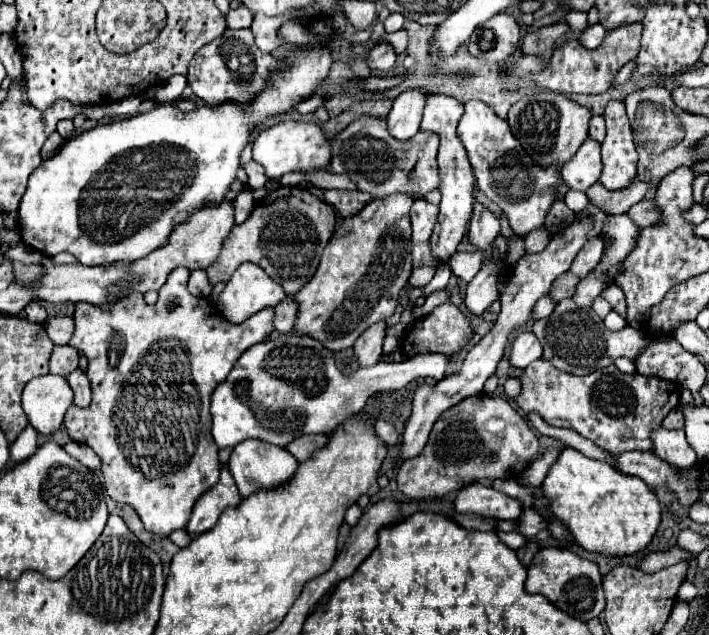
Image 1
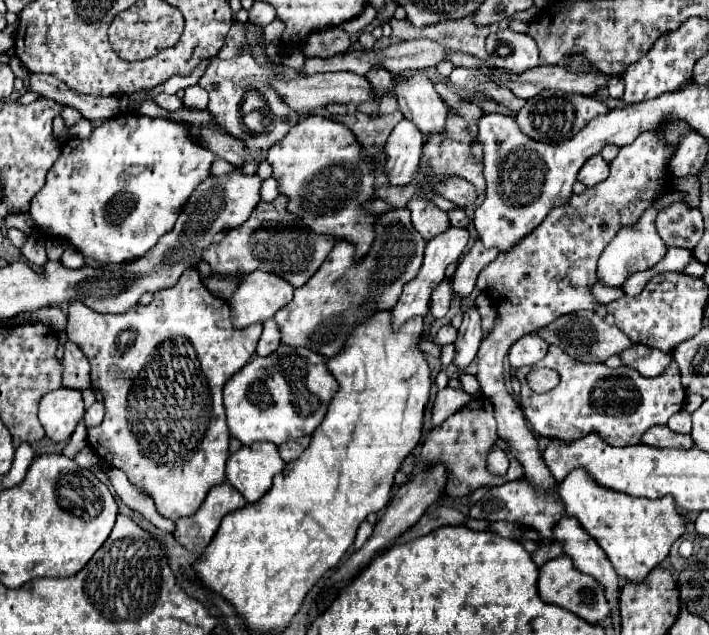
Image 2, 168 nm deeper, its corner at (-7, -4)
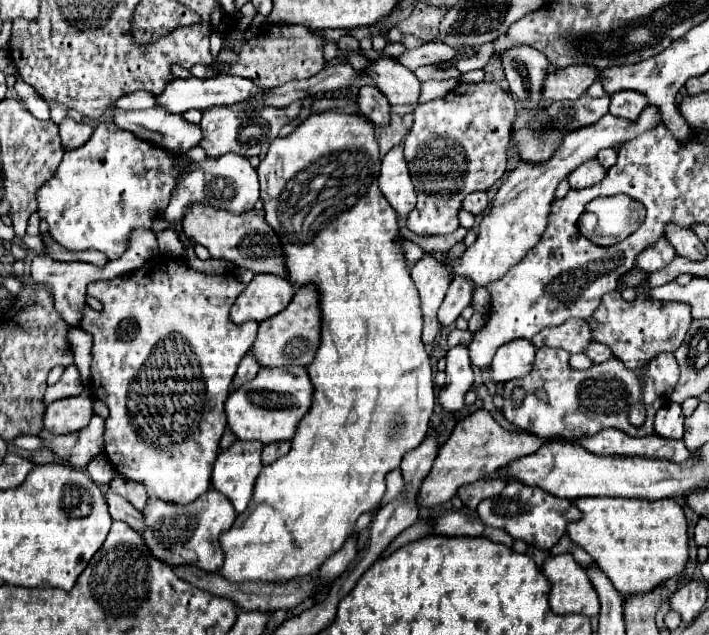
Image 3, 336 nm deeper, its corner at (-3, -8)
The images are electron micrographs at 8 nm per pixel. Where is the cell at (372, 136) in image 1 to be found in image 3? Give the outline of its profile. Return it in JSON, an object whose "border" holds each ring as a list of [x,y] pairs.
{"border":[[[475,191],[475,193],[471,193],[471,195],[467,195],[467,197],[463,199],[463,209],[469,211],[469,213],[473,213],[473,215],[479,215],[479,213],[485,211],[487,203],[489,203],[487,193]]]}

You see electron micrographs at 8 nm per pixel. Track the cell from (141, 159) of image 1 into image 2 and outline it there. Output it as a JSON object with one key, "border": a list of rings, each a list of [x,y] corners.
{"border":[[[125,113],[103,121],[89,139],[69,139],[61,157],[49,169],[43,189],[31,201],[31,217],[45,235],[69,241],[77,251],[95,261],[125,263],[145,255],[161,235],[173,229],[179,211],[193,187],[209,175],[213,153],[189,137],[189,125],[169,119],[153,119],[139,113]]]}

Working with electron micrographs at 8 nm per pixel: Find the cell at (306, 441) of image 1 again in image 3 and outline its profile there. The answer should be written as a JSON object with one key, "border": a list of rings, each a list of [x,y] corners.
{"border":[[[277,441],[277,443],[265,445],[265,447],[263,447],[263,465],[269,465],[269,463],[277,461],[277,459],[283,457],[289,449],[291,449],[291,441]]]}

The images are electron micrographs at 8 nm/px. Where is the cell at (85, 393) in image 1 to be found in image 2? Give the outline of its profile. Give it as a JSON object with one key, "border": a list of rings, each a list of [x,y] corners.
{"border":[[[95,401],[95,403],[87,409],[87,413],[85,413],[85,427],[95,427],[95,425],[101,425],[101,421],[103,421],[103,413],[105,413],[103,403]]]}

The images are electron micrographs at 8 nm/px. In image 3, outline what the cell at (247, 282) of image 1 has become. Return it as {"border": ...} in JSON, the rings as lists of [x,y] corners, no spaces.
{"border":[[[255,275],[231,307],[231,321],[265,321],[281,313],[293,299],[295,287],[277,275]]]}

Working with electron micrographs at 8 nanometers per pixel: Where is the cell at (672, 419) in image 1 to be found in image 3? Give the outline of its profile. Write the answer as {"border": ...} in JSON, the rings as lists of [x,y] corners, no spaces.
{"border":[[[667,403],[655,415],[655,433],[667,439],[683,439],[683,419],[681,405]]]}

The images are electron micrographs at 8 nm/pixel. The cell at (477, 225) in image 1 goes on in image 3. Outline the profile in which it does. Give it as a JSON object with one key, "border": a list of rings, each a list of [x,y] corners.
{"border":[[[453,277],[449,291],[439,307],[439,323],[441,325],[451,325],[455,319],[461,315],[461,311],[471,303],[471,293],[473,293],[473,283],[465,277]]]}

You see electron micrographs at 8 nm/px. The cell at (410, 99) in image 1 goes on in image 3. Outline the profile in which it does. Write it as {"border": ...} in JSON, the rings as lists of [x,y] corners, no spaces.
{"border":[[[403,145],[393,147],[383,157],[379,173],[379,189],[401,217],[407,217],[407,213],[415,207],[417,195],[409,175],[407,159],[403,155]]]}

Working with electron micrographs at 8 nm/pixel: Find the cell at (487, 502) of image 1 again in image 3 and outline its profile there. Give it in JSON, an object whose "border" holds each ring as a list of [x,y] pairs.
{"border":[[[517,479],[507,481],[507,485],[499,497],[483,499],[477,505],[477,515],[481,517],[481,521],[485,525],[505,529],[515,539],[521,539],[543,551],[549,551],[561,539],[561,535],[567,529],[567,523],[571,523],[573,519],[579,519],[579,511],[571,505],[571,501],[557,499],[555,495],[545,493],[539,487],[525,485]]]}

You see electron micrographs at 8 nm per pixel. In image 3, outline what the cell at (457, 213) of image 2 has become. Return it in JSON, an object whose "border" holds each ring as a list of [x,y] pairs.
{"border":[[[399,217],[399,233],[403,238],[407,238],[413,243],[417,244],[424,250],[431,252],[437,259],[444,259],[449,250],[465,238],[468,230],[464,227],[458,227],[453,233],[449,235],[437,235],[429,237],[416,236],[407,227],[407,219]]]}

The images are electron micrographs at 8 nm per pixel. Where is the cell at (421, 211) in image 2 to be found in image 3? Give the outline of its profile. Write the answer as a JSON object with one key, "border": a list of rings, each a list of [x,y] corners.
{"border":[[[459,83],[447,93],[447,97],[417,105],[413,117],[415,123],[405,139],[405,159],[415,183],[417,205],[407,215],[407,227],[421,237],[449,235],[459,227],[457,211],[461,207],[461,199],[473,191],[493,189],[507,171],[507,147],[515,117],[515,99],[497,83]]]}

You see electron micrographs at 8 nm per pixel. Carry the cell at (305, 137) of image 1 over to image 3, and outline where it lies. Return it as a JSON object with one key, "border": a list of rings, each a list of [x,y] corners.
{"border":[[[325,111],[309,115],[291,135],[277,137],[265,159],[261,161],[257,173],[261,177],[261,199],[265,203],[265,219],[271,223],[271,227],[281,235],[281,243],[285,247],[285,257],[289,263],[289,281],[297,285],[315,283],[321,291],[321,313],[323,313],[323,329],[321,329],[321,347],[313,359],[313,363],[307,367],[309,377],[315,387],[313,405],[309,413],[301,419],[299,429],[291,441],[291,451],[277,459],[275,463],[263,467],[261,475],[257,477],[257,487],[253,495],[253,503],[249,503],[249,511],[243,511],[237,515],[231,529],[223,531],[219,535],[219,543],[223,549],[223,567],[219,569],[219,575],[223,575],[231,583],[289,583],[307,575],[313,575],[325,559],[329,559],[333,553],[337,553],[349,535],[353,533],[355,521],[363,513],[375,513],[381,505],[381,499],[385,495],[385,475],[401,465],[401,459],[407,451],[421,445],[421,441],[427,437],[429,419],[435,405],[435,387],[433,387],[433,369],[431,359],[425,351],[425,345],[421,341],[421,309],[419,309],[419,295],[413,287],[413,281],[409,277],[409,267],[405,267],[405,259],[401,259],[401,251],[393,247],[393,239],[399,235],[397,229],[397,213],[389,205],[389,201],[381,195],[377,187],[377,175],[379,175],[379,147],[373,137],[373,127],[367,119],[359,117],[357,113],[337,113],[337,111]]]}

